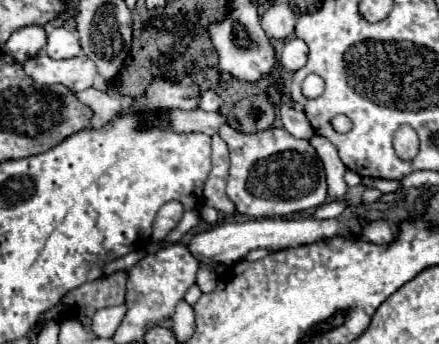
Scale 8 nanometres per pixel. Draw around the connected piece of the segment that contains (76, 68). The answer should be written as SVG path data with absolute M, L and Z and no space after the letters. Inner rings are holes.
M41 54L23 64L25 74L39 84L63 84L75 92L87 90L93 86L97 76L95 62L85 54L69 60L53 60L47 54Z

